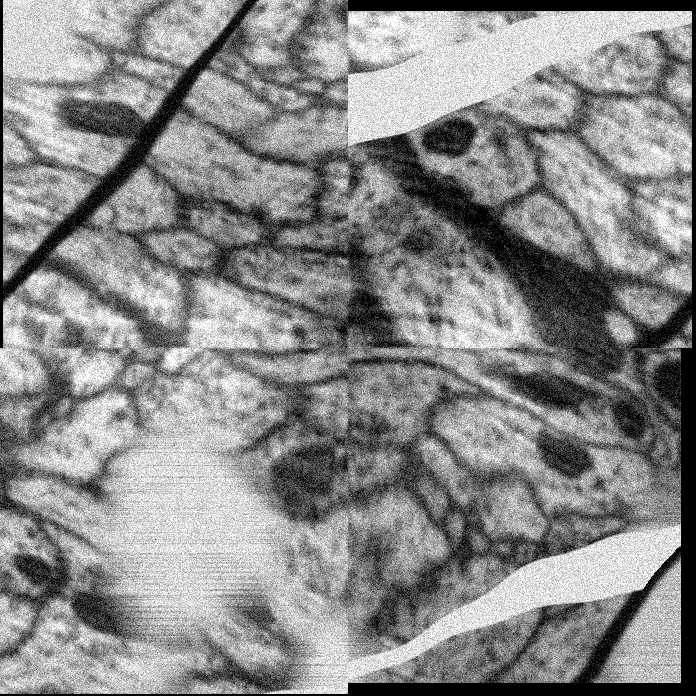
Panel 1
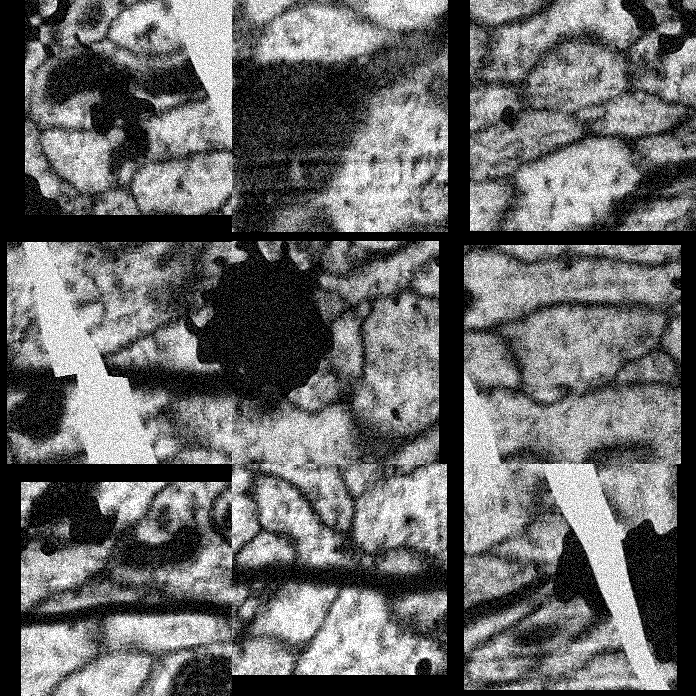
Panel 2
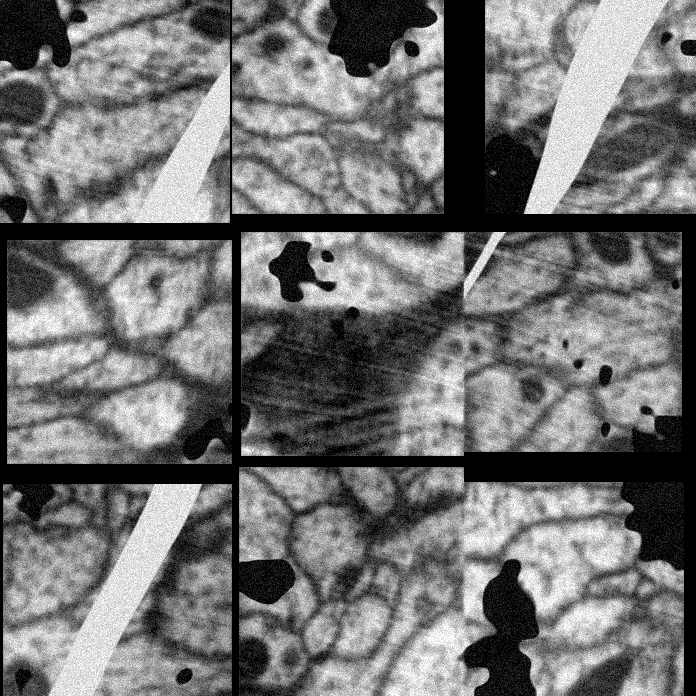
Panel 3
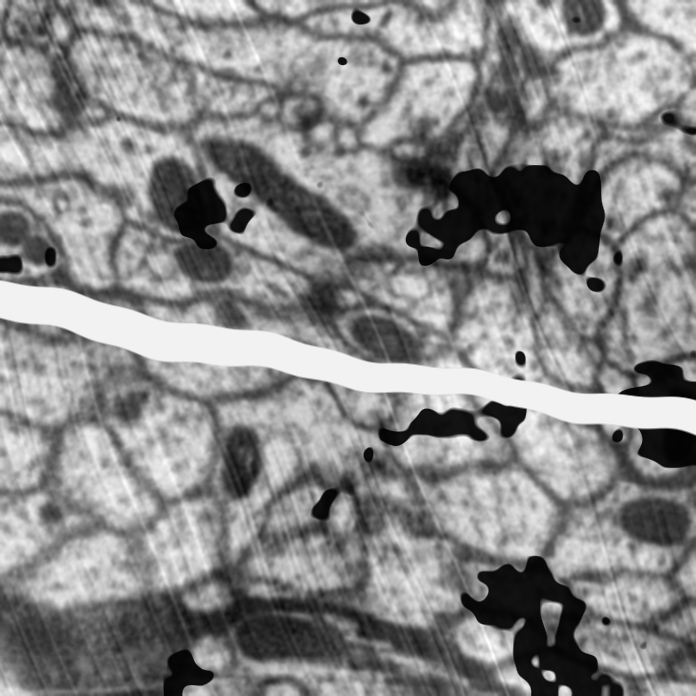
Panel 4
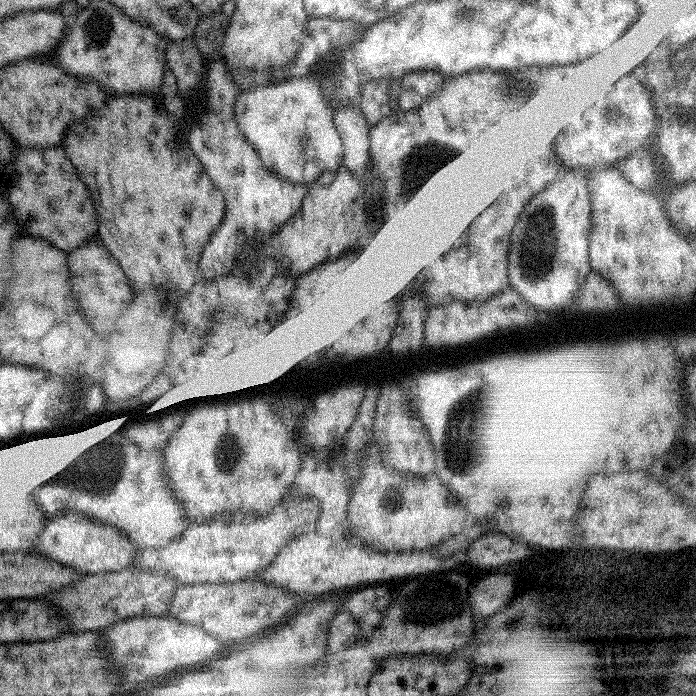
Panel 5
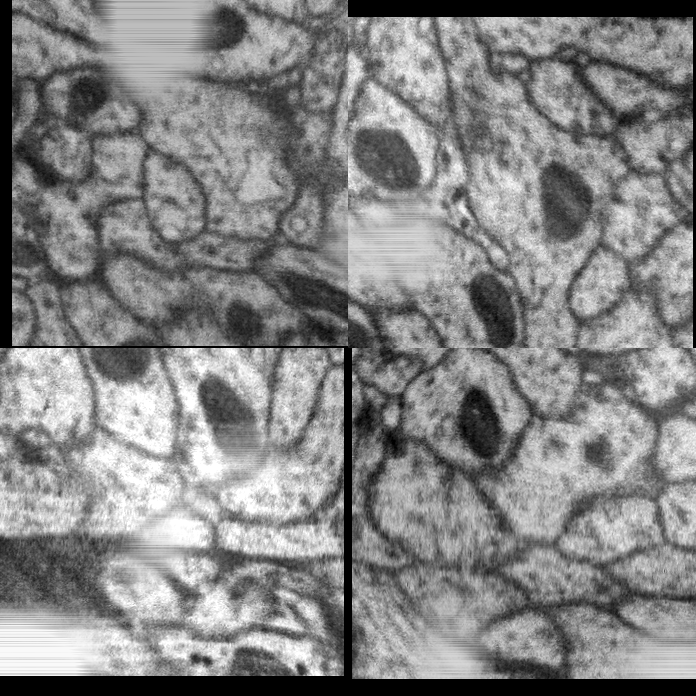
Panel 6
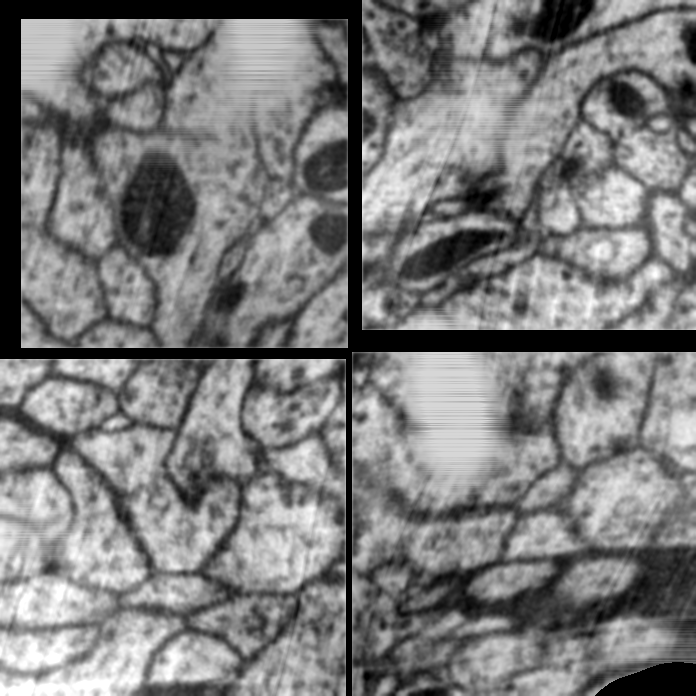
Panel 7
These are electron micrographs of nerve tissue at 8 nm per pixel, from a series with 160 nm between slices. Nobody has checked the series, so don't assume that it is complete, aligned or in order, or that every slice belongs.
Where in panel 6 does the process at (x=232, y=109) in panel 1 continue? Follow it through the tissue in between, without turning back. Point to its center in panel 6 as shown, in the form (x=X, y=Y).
(x=536, y=190)

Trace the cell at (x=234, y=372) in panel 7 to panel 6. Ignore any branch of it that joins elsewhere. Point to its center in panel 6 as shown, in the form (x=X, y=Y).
(x=460, y=402)

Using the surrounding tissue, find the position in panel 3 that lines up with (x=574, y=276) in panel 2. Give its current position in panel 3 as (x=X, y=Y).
(x=545, y=498)

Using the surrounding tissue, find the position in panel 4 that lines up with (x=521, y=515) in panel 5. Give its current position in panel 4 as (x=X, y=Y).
(x=171, y=557)

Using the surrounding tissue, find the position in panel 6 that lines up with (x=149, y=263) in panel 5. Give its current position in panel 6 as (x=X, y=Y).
(x=552, y=270)

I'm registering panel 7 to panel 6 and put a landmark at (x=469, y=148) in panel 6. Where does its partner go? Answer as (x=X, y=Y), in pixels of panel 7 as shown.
(x=242, y=153)

